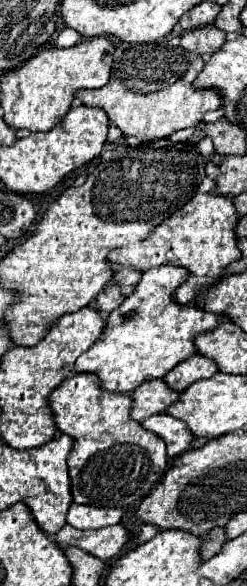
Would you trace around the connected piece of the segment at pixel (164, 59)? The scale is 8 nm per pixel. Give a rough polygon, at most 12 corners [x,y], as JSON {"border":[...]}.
{"border":[[117,38],[111,80],[79,90],[125,136],[165,138],[223,106],[203,58]]}

